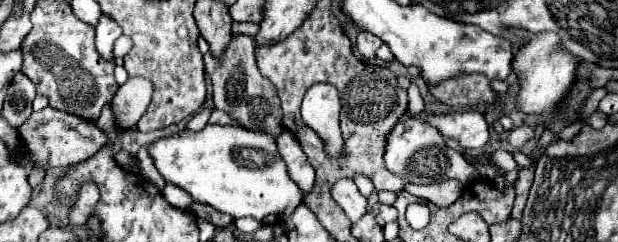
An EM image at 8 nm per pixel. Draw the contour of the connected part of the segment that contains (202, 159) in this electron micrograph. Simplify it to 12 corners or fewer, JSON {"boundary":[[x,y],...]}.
{"boundary":[[206,124],[152,142],[168,184],[274,224],[302,192],[268,134]]}

